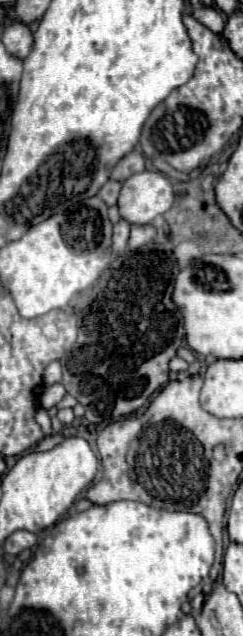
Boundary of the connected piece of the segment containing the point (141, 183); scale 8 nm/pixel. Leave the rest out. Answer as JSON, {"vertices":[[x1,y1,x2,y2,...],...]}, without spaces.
{"vertices":[[143,171,129,177,119,193,119,213,131,225,147,225,173,205,171,181,159,171]]}

